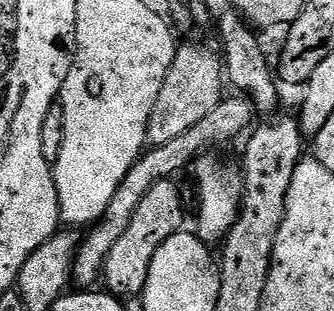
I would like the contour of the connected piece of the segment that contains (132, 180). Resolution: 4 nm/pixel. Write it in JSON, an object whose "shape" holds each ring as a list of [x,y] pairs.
{"shape":[[[243,97],[235,98],[221,99],[220,104],[211,113],[206,113],[206,117],[202,117],[202,121],[198,121],[198,125],[194,125],[194,129],[186,129],[186,133],[172,138],[167,145],[148,147],[141,154],[136,164],[130,169],[130,173],[126,173],[126,177],[122,177],[114,197],[110,197],[110,205],[106,205],[104,216],[91,224],[90,230],[87,232],[89,235],[85,234],[80,240],[80,248],[76,250],[74,257],[71,280],[75,286],[78,285],[77,288],[92,289],[101,282],[104,273],[104,259],[110,253],[110,249],[114,249],[114,244],[122,238],[122,233],[126,233],[126,228],[129,227],[130,221],[134,217],[134,209],[138,209],[138,201],[142,201],[142,197],[146,197],[146,193],[150,193],[153,185],[158,185],[158,181],[163,179],[176,177],[179,171],[184,171],[187,167],[189,170],[200,156],[209,154],[213,149],[220,149],[216,147],[238,138],[240,134],[243,136],[253,126],[252,103]]]}

